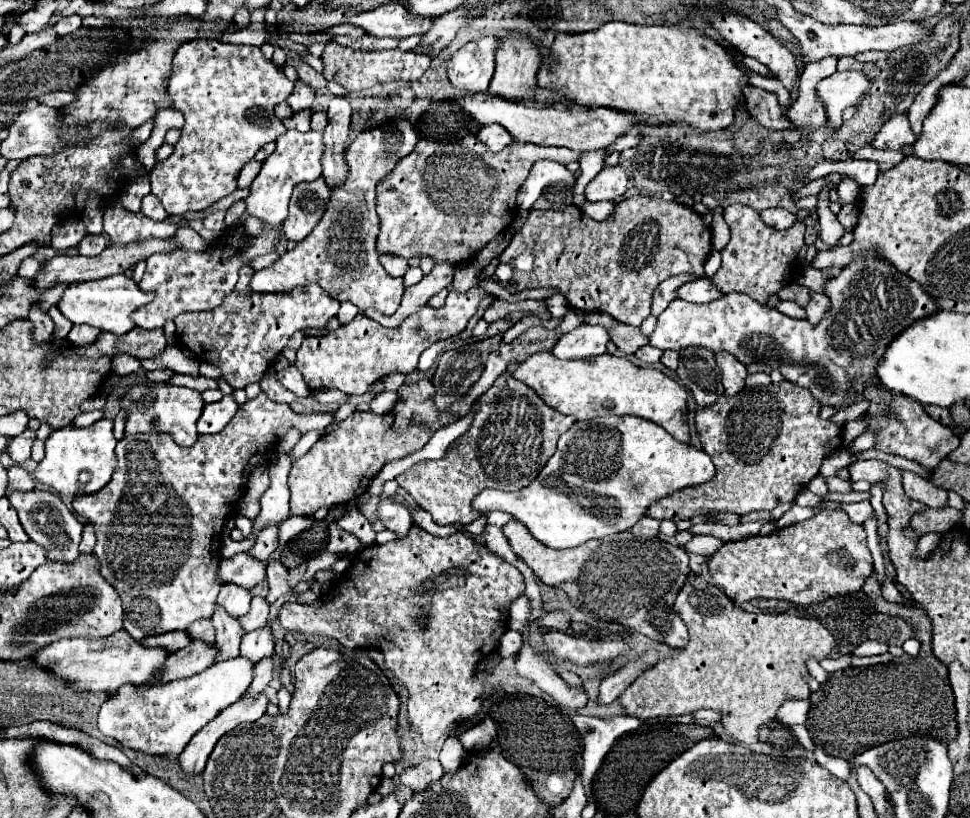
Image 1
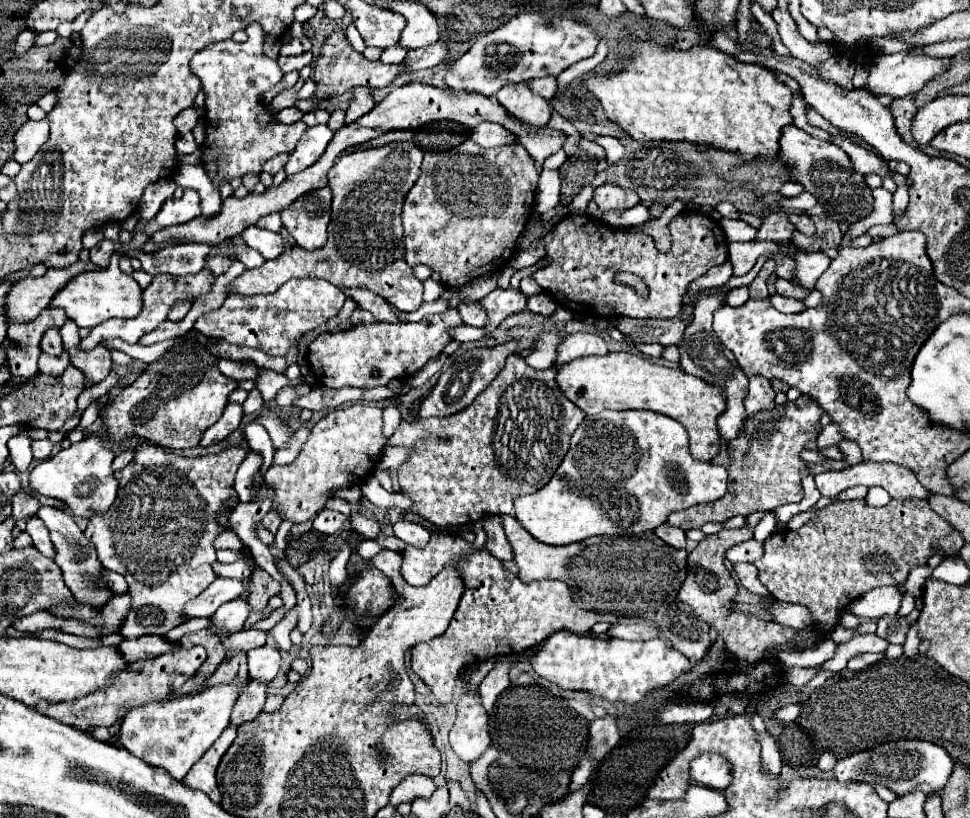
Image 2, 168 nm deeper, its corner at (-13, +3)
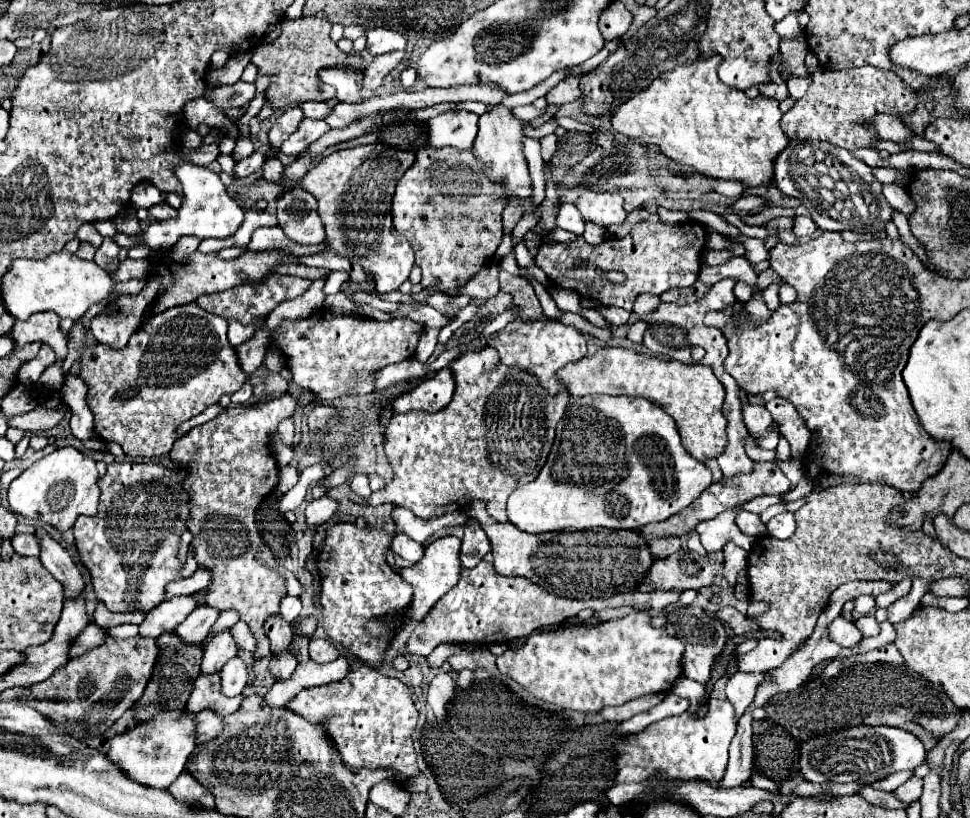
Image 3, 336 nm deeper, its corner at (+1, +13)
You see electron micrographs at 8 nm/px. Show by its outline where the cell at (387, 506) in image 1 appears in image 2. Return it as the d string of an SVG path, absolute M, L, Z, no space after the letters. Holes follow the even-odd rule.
M405 519L397 521L393 525L393 531L395 531L395 537L399 537L401 541L415 545L415 547L427 545L427 539L429 539L429 531L423 525L413 523L413 521L405 521Z

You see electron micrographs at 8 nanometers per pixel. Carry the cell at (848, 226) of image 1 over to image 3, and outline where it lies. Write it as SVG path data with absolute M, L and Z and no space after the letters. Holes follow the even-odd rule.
M791 141L777 165L773 167L777 187L801 201L811 213L815 225L823 231L855 231L855 233L877 233L885 231L885 225L893 219L893 207L881 193L881 183L875 179L873 169L853 153L837 149L827 141Z

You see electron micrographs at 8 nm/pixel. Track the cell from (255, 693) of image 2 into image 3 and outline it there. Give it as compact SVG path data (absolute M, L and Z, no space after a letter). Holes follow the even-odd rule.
M199 713L195 717L195 743L207 743L211 741L217 733L221 733L221 721L223 717L217 717L217 713Z

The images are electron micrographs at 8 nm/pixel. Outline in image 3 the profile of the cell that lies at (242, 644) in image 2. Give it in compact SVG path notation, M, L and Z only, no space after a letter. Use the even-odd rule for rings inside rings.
M221 631L217 633L213 639L207 641L205 651L203 651L203 663L201 663L201 673L203 675L211 675L211 673L219 673L223 669L223 665L237 655L237 645L231 637L229 631Z

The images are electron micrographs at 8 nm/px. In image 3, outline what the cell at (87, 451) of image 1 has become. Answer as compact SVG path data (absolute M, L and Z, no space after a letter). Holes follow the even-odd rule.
M65 447L57 449L43 459L35 461L27 471L23 471L11 485L9 485L9 507L13 513L49 523L51 527L59 529L61 533L69 531L79 515L97 515L99 503L99 487L97 487L97 469L95 461L85 453Z

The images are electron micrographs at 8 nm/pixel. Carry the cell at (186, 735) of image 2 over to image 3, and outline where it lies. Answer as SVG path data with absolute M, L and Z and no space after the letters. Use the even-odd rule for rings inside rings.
M161 709L155 721L137 725L125 733L119 733L111 739L109 761L125 773L131 781L155 787L155 789L169 789L169 785L181 775L189 753L195 749L193 745L193 717L187 711L177 709Z

